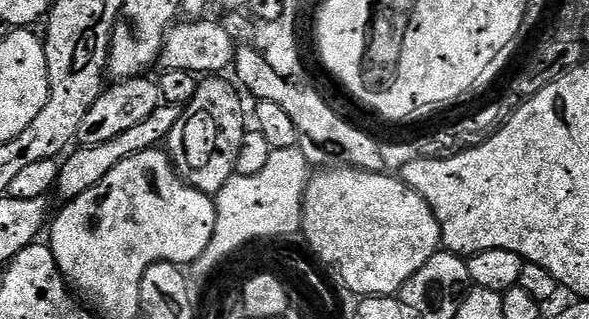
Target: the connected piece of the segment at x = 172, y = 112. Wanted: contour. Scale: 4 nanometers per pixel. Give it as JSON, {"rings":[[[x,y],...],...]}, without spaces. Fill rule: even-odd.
{"rings":[[[162,103],[158,109],[152,112],[152,115],[136,124],[136,127],[131,127],[123,134],[116,135],[115,138],[109,139],[103,145],[75,148],[61,162],[58,170],[56,193],[62,196],[61,200],[63,202],[68,202],[73,201],[84,191],[95,189],[100,183],[100,179],[104,179],[104,175],[108,175],[108,171],[112,171],[112,167],[116,167],[116,163],[120,163],[140,151],[148,151],[161,146],[169,138],[172,127],[176,127],[176,123],[182,118],[182,111],[183,106]]]}

